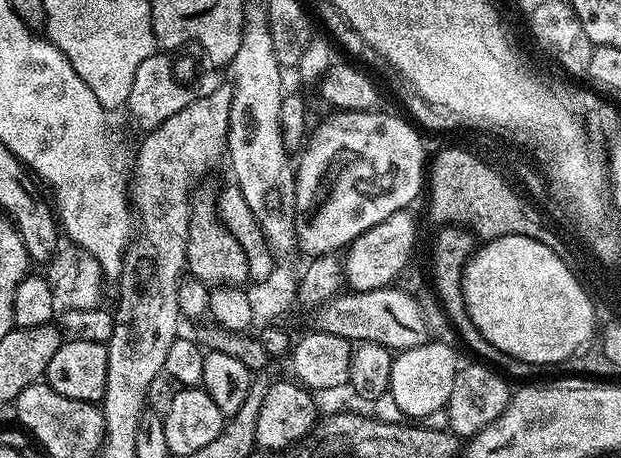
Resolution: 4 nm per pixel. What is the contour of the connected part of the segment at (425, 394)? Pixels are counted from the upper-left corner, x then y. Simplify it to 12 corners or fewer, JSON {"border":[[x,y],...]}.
{"border":[[427,341],[394,355],[389,398],[410,421],[445,408],[460,360]]}

